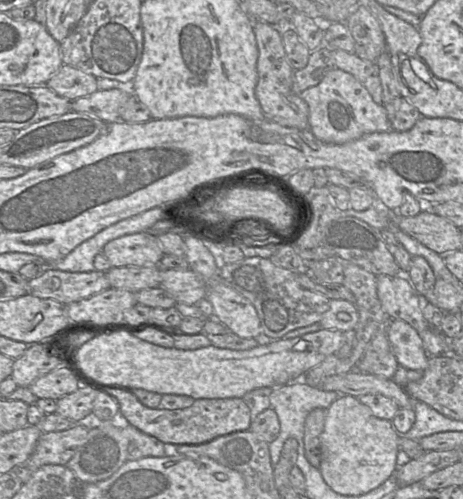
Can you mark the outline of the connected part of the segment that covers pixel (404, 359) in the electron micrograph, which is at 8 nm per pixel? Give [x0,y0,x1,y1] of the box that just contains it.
[388,319,429,371]

